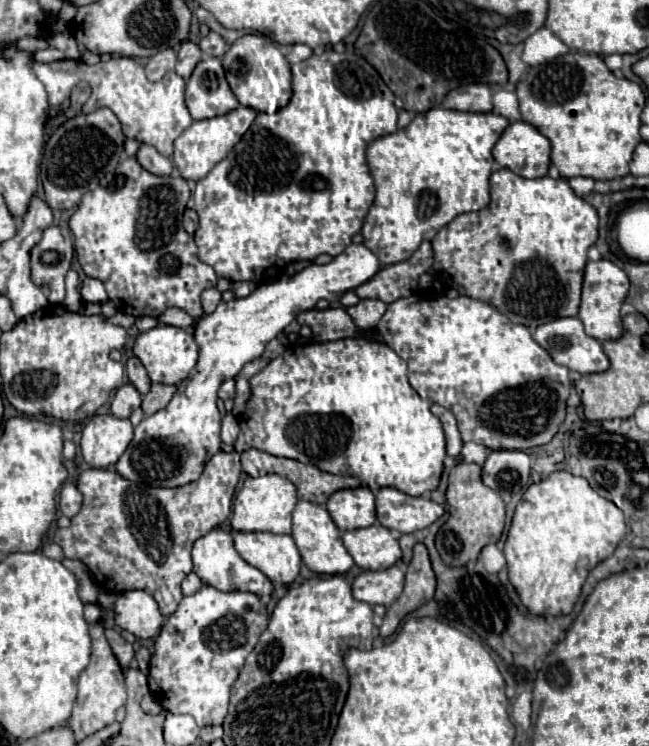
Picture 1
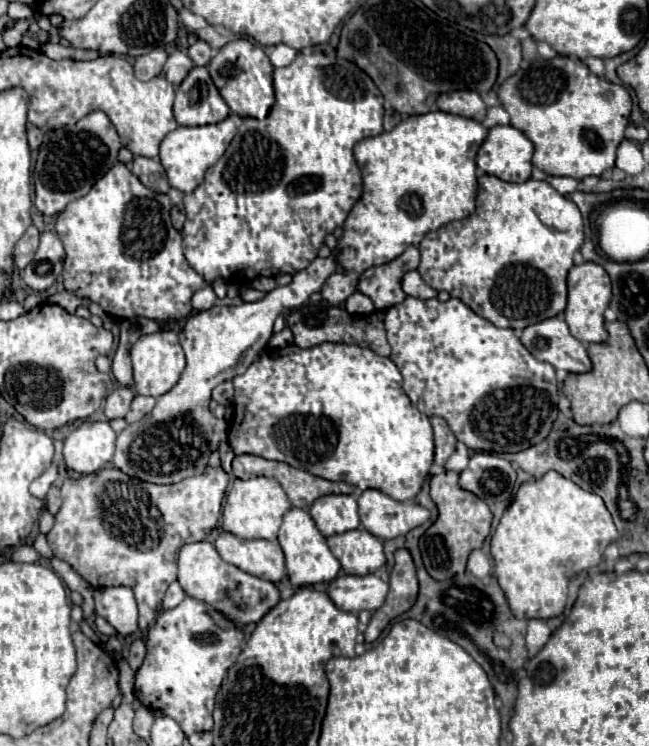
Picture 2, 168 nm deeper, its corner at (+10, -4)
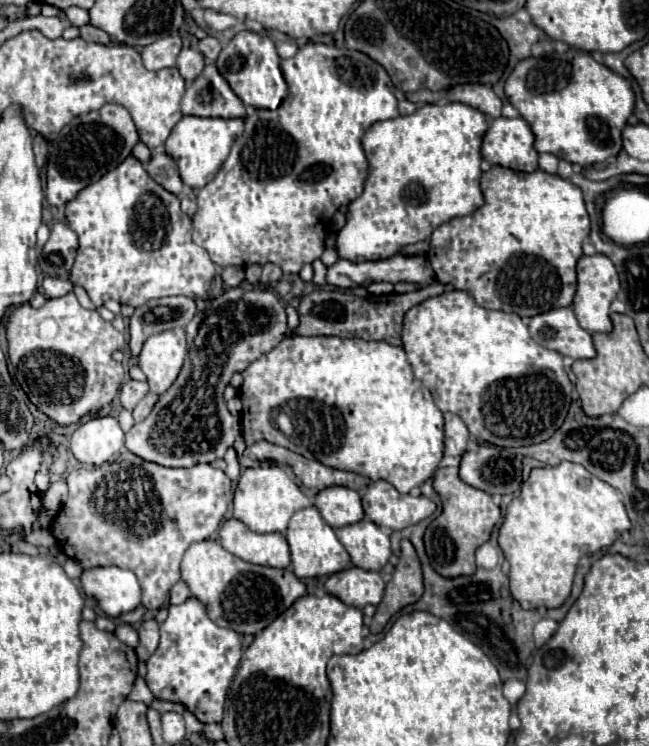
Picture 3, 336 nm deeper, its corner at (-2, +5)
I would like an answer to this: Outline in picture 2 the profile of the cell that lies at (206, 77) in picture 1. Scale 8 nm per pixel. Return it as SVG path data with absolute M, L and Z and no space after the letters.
M194 67L176 89L174 117L178 125L210 125L226 119L228 105L220 97L206 67Z

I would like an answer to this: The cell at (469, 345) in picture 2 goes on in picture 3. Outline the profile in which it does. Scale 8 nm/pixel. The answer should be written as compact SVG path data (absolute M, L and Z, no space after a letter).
M452 290L410 308L404 316L402 342L414 376L432 392L436 406L460 416L470 434L484 442L494 446L540 444L562 426L568 414L572 382L562 366L562 356L536 344L518 314L486 310L468 292Z

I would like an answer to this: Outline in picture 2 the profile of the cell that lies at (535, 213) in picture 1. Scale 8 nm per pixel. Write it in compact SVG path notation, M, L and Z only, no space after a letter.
M482 175L478 183L476 211L462 221L452 221L436 231L430 231L422 239L418 247L422 253L418 267L420 277L436 291L448 291L450 297L460 299L492 325L508 327L516 333L528 325L558 317L566 309L566 277L574 265L574 253L584 243L580 209L568 197L560 195L548 181L528 179L518 185L494 175Z

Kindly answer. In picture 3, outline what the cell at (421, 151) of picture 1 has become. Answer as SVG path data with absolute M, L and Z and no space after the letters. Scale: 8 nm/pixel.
M458 102L424 104L414 114L374 122L362 138L362 148L370 164L368 178L364 192L348 204L346 224L336 236L338 256L350 262L384 260L398 254L408 244L428 240L440 224L478 210L484 204L480 192L480 146L486 128L486 116L480 110Z

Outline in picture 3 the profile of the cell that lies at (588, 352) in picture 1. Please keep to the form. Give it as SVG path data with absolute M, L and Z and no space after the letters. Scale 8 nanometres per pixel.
M554 308L544 314L536 314L532 316L528 330L540 346L556 350L562 356L570 356L574 360L596 356L592 336L578 324L572 308Z

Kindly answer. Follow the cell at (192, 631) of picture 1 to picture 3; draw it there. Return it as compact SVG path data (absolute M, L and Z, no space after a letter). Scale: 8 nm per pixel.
M196 598L170 606L168 618L160 624L160 646L146 662L150 692L154 698L186 706L202 724L222 722L226 692L242 658L240 638L238 632L216 626Z

